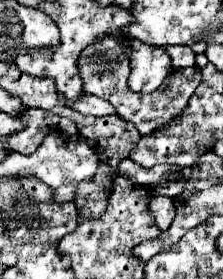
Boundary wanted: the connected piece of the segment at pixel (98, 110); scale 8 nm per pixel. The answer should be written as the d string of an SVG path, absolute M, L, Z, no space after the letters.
M85 93L81 99L77 101L67 101L67 105L71 105L71 109L79 111L81 115L91 115L91 117L105 117L105 115L115 115L115 107L105 101L105 99L97 99L95 95Z

